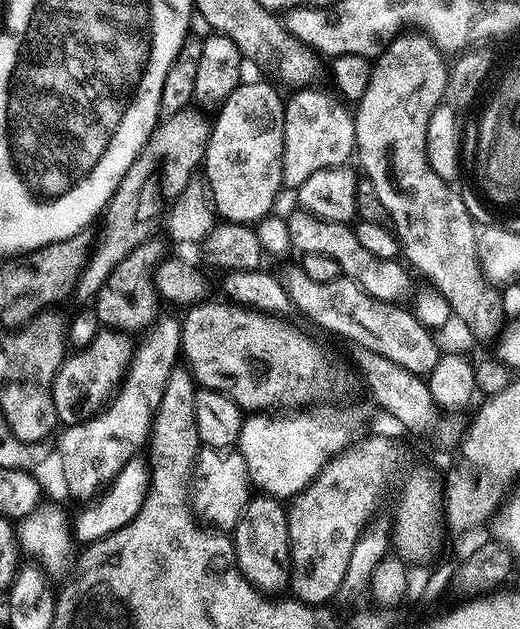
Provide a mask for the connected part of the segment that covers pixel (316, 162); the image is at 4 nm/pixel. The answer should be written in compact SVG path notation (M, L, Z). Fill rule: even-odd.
M306 87L303 89L298 89L292 94L294 96L293 98L288 98L288 100L285 101L285 118L283 119L283 159L281 160L281 180L286 186L290 185L290 187L296 187L302 185L303 183L307 183L307 179L310 177L310 175L315 175L315 171L334 169L335 167L344 165L350 160L348 157L352 158L355 153L355 127L353 126L353 113L350 112L350 110L345 110L344 107L346 108L346 106L342 104L340 100L334 99L332 96L330 96L331 98L329 98L323 90L317 88L318 87Z

